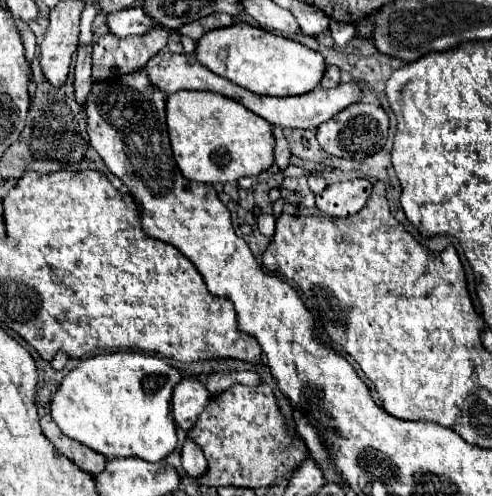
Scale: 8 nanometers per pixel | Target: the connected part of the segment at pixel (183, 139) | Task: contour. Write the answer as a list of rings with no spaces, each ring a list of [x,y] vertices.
[[[176,91],[166,101],[166,123],[170,133],[170,143],[174,151],[174,159],[182,171],[182,175],[190,181],[198,183],[226,183],[226,181],[238,181],[240,177],[252,177],[260,171],[270,169],[274,163],[274,137],[272,137],[272,125],[266,123],[266,119],[254,115],[252,111],[246,111],[238,101],[226,99],[226,95],[210,93],[210,91]]]

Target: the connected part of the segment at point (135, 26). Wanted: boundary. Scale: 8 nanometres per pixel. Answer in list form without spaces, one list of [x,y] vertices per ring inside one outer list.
[[[136,5],[136,7],[128,7],[128,9],[108,15],[106,25],[112,35],[124,39],[128,35],[144,35],[152,27],[152,21],[150,17],[146,17],[142,7]]]

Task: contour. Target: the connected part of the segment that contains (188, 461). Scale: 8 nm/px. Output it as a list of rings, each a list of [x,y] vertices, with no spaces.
[[[186,441],[184,449],[182,449],[182,467],[192,479],[198,479],[208,469],[208,463],[206,463],[202,451],[190,441]]]

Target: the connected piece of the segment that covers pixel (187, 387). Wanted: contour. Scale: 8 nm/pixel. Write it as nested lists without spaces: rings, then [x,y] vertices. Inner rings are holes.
[[[194,377],[182,379],[172,393],[172,413],[176,423],[184,431],[188,431],[198,419],[198,415],[202,413],[202,409],[206,407],[208,399],[210,399],[210,393],[198,379]]]

